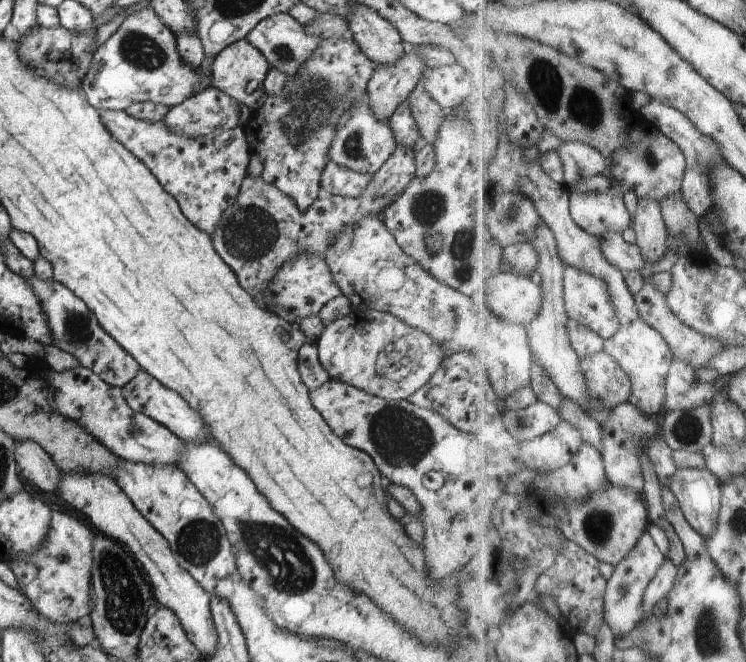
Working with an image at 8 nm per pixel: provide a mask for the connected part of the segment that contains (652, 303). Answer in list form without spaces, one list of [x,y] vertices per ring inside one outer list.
[[[651,276],[647,278],[646,288],[642,290],[640,294],[637,294],[636,304],[638,304],[640,316],[642,316],[648,324],[652,324],[656,330],[665,334],[666,340],[673,346],[675,355],[678,358],[688,360],[697,370],[708,367],[712,358],[716,358],[718,354],[722,354],[722,352],[726,350],[726,346],[724,346],[722,340],[718,340],[718,338],[714,338],[714,336],[708,336],[708,334],[702,334],[699,330],[686,324],[686,322],[672,310],[670,302],[668,302],[668,296],[666,296],[665,292],[658,290],[658,286],[652,282]]]

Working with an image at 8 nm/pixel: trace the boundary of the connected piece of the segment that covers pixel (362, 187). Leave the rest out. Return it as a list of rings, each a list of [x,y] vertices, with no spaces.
[[[334,161],[328,162],[321,174],[321,186],[332,195],[356,198],[367,194],[368,184],[372,182],[371,174],[362,174]]]

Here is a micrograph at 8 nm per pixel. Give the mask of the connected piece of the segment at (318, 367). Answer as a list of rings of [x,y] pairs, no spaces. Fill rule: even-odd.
[[[306,343],[301,345],[298,352],[298,372],[301,379],[310,391],[316,390],[319,386],[326,384],[331,378],[324,370],[318,358],[317,343]]]

